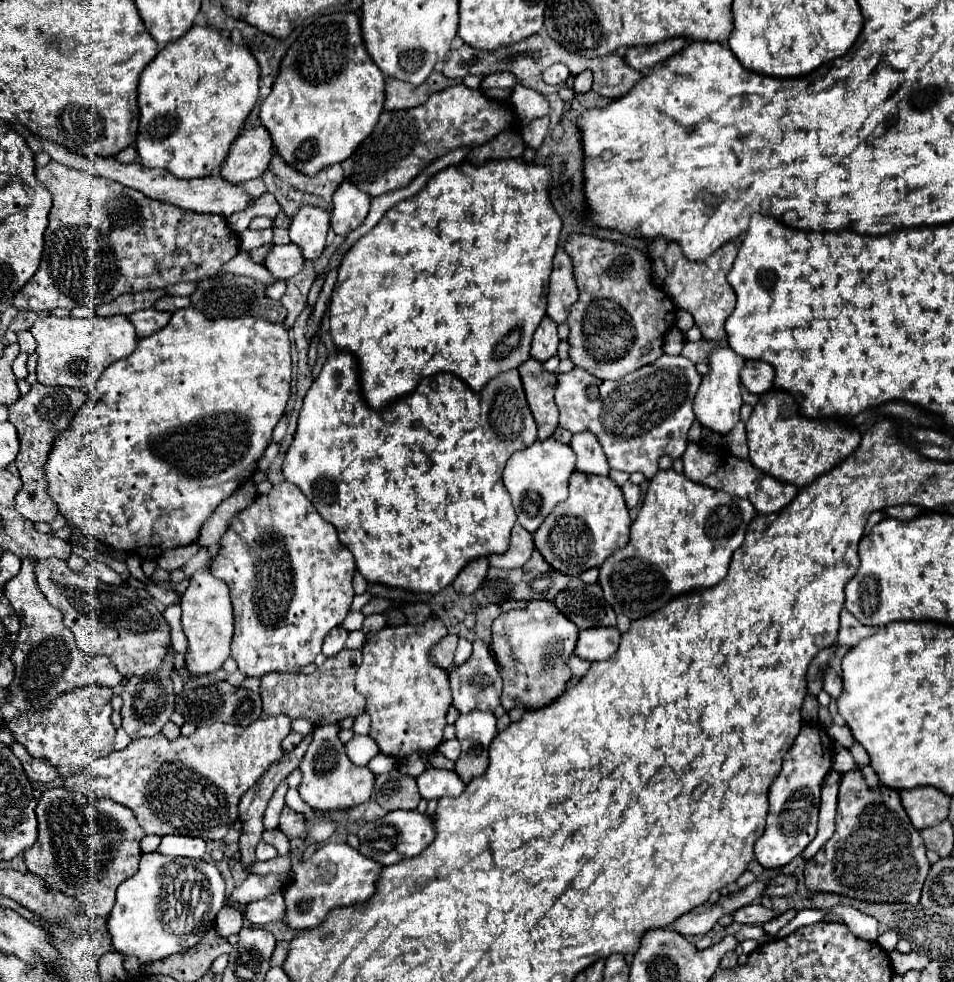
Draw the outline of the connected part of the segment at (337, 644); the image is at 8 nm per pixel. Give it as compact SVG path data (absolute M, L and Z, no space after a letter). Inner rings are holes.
M335 627L331 629L331 633L327 633L325 641L323 641L323 655L325 657L333 657L335 653L339 653L345 647L347 641L347 631L343 627Z

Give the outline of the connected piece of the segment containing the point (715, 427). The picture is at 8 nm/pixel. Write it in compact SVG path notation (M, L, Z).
M719 347L719 349L711 351L711 355L709 355L711 371L703 377L701 387L693 399L693 411L695 411L697 421L705 429L709 429L717 435L727 435L739 421L739 409L743 405L741 389L739 389L739 373L741 373L743 363L745 363L745 359L739 357L737 353L733 353L733 349L729 349L729 347Z

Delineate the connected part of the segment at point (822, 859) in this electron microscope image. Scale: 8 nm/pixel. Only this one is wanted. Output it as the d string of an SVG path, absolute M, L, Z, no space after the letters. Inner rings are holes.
M849 771L841 777L837 817L833 837L807 861L805 865L805 885L813 893L837 893L859 901L873 903L919 903L923 881L929 873L931 863L925 857L925 845L919 831L911 825L899 791L887 787L869 787L859 771Z

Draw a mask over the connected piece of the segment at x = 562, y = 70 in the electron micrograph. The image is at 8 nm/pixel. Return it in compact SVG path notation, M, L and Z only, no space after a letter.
M555 63L555 65L551 65L551 67L547 67L547 69L543 71L543 81L545 81L547 85L565 83L567 77L569 77L569 69L567 69L567 65L563 65L563 63Z

